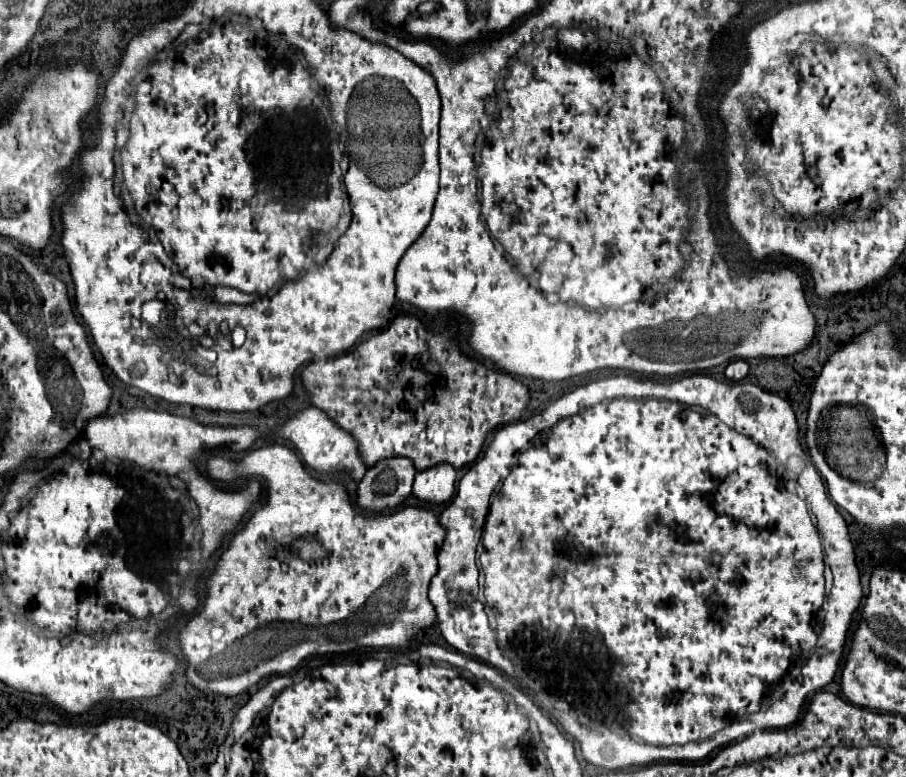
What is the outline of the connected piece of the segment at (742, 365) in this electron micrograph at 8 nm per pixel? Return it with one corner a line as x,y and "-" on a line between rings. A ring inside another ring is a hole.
733,360
733,362
729,362
727,368
725,368
727,380
733,380
733,382
743,380
743,378
747,376
747,372
749,372
749,364
747,364
745,360

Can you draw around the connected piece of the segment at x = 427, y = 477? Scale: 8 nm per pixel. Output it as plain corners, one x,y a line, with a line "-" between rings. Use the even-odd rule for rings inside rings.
437,464
435,468
427,468
415,474
413,496
421,502
441,504
449,502
455,492
455,468
451,464

